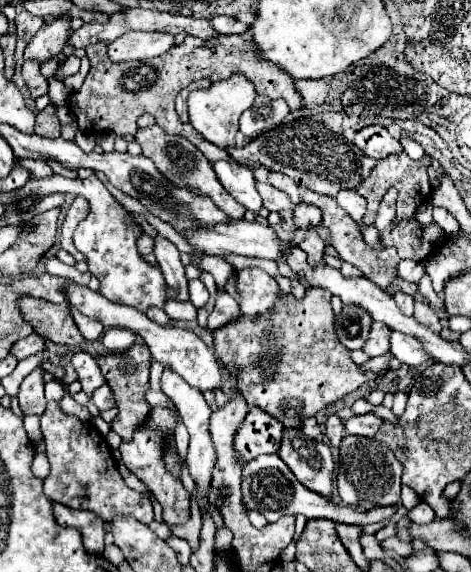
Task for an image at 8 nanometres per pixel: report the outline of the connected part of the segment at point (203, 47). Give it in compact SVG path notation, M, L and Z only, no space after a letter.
M186 35L186 39L180 45L174 45L170 51L166 51L160 57L154 57L152 61L112 63L108 59L106 45L86 47L86 57L90 59L90 73L84 79L80 91L76 91L68 99L68 107L76 115L78 127L82 131L114 131L116 135L134 135L138 129L138 117L148 113L166 133L182 135L188 141L192 141L210 163L232 159L224 149L218 149L216 145L210 145L206 139L202 139L202 135L196 129L192 129L192 125L180 123L174 111L176 95L192 81L210 79L212 83L216 83L228 79L234 73L240 73L254 83L258 95L266 95L270 99L284 99L292 111L302 107L300 97L294 89L294 79L286 77L286 73L282 73L278 65L258 61L258 57L254 57L254 45L250 45L250 41L246 41L242 35L218 35L214 41L202 41L198 37Z

